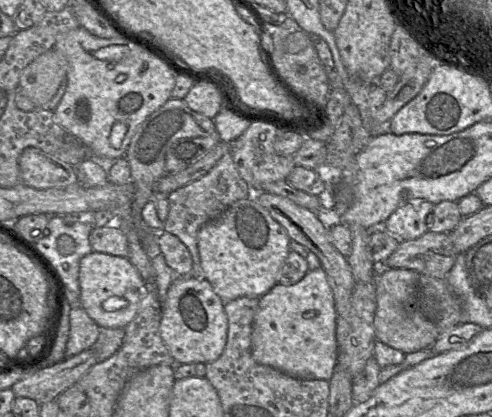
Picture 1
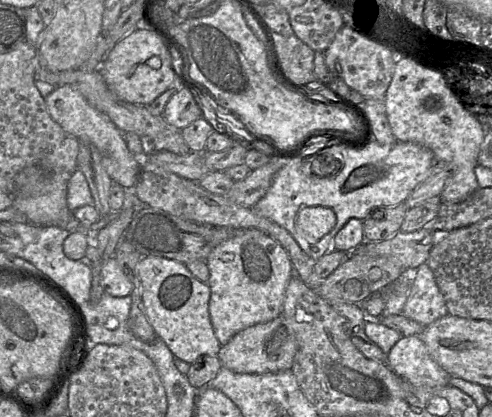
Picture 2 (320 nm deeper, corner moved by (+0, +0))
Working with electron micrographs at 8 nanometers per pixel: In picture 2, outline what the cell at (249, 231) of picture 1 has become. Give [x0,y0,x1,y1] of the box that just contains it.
[208,229,295,346]

